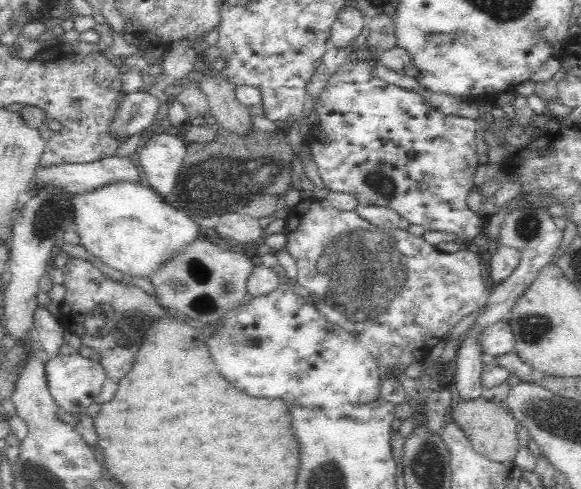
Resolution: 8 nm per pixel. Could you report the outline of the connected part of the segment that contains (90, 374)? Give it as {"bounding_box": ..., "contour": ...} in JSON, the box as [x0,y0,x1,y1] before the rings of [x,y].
{"bounding_box":[45,353,107,414],"contour":[[[79,353],[57,354],[45,364],[47,384],[57,406],[71,414],[85,413],[90,404],[96,402],[97,395],[107,378],[105,367],[100,362],[93,362]]]}

